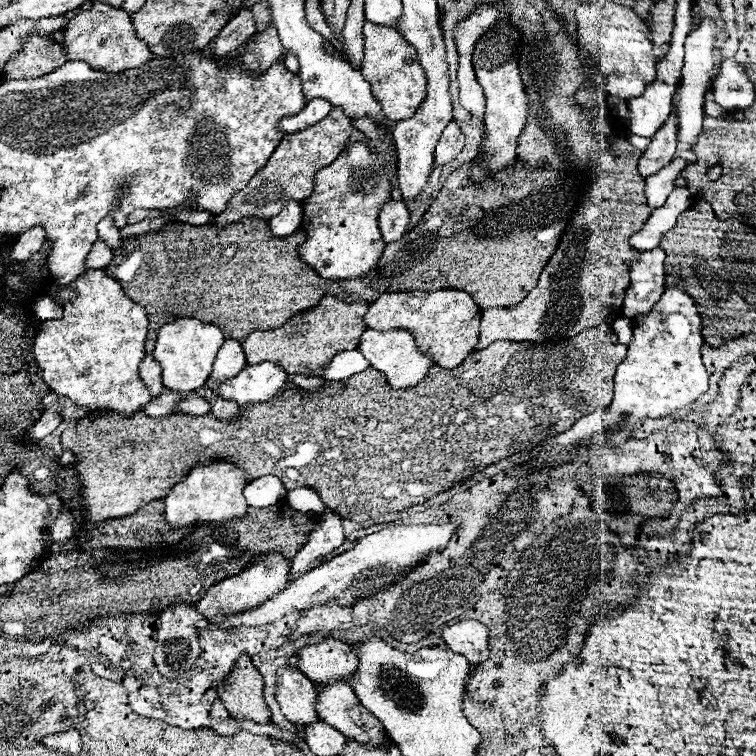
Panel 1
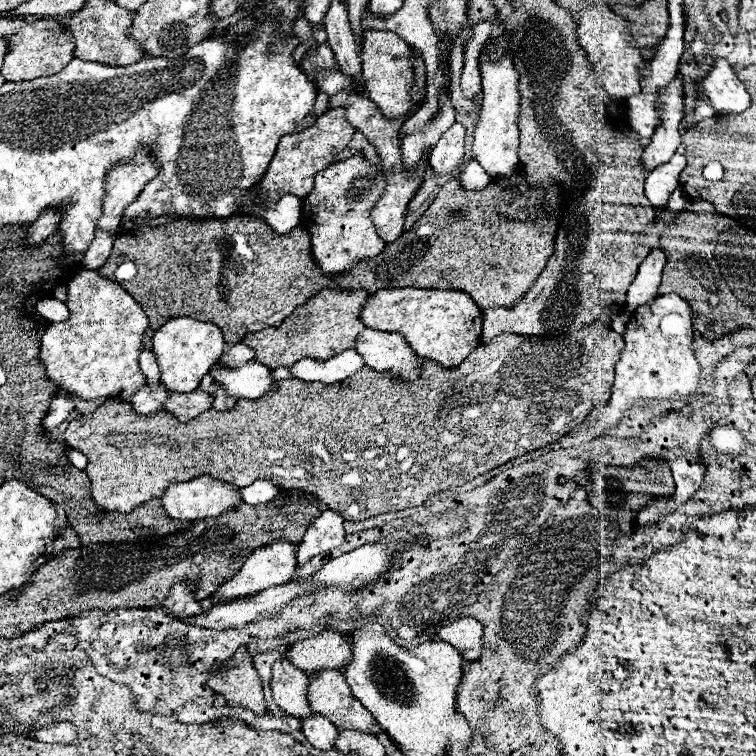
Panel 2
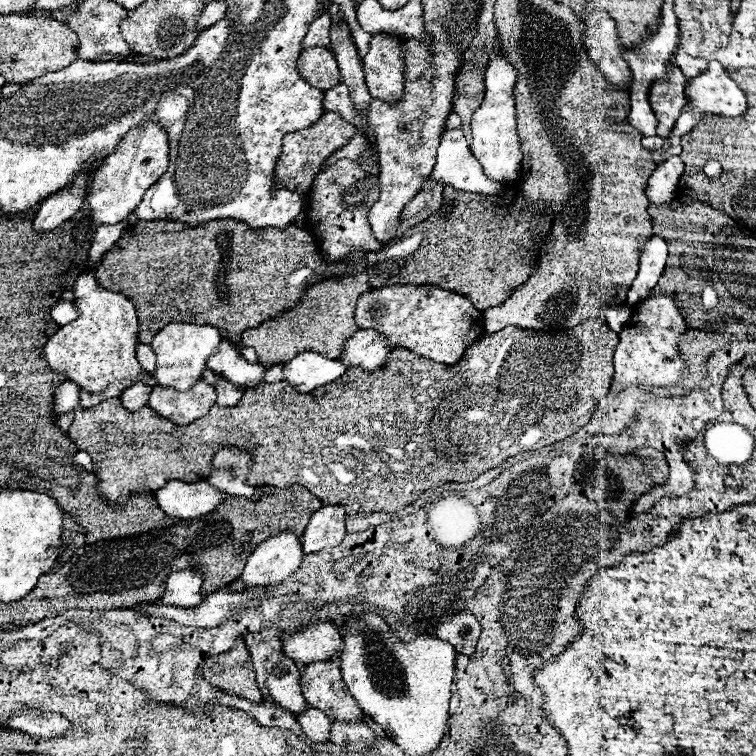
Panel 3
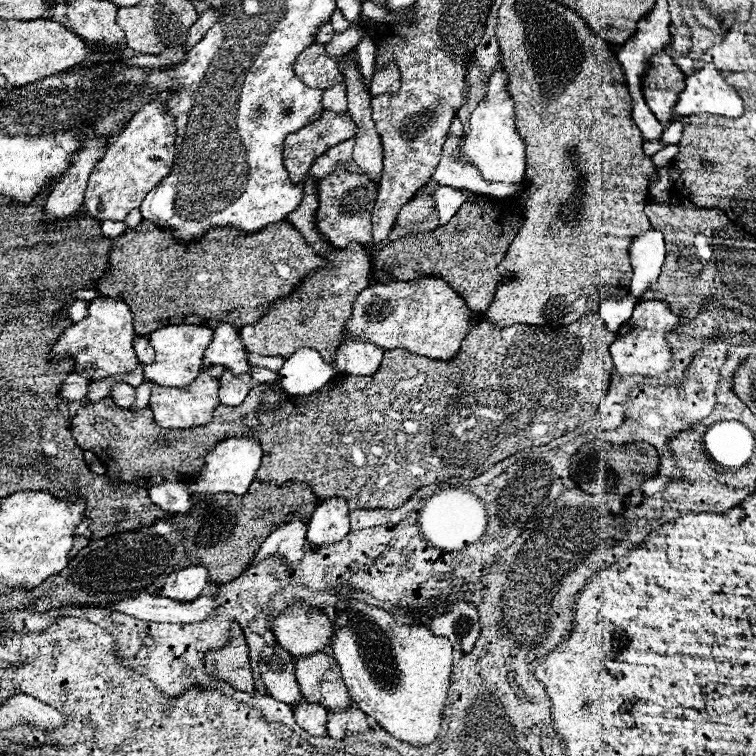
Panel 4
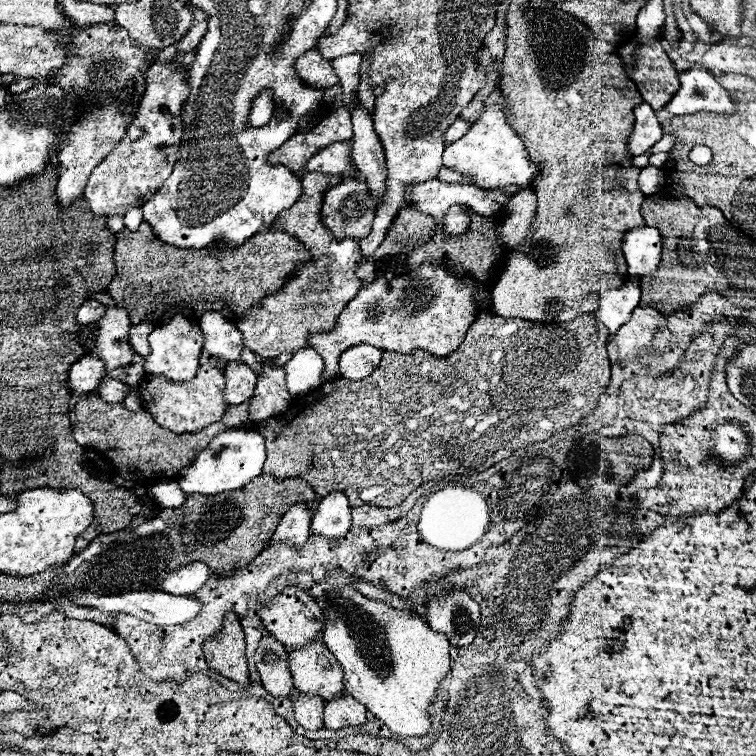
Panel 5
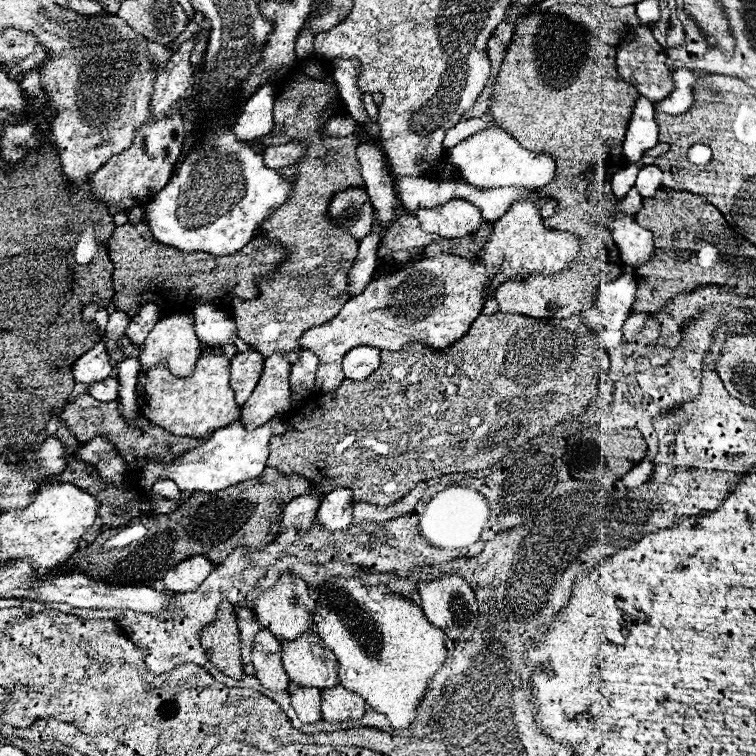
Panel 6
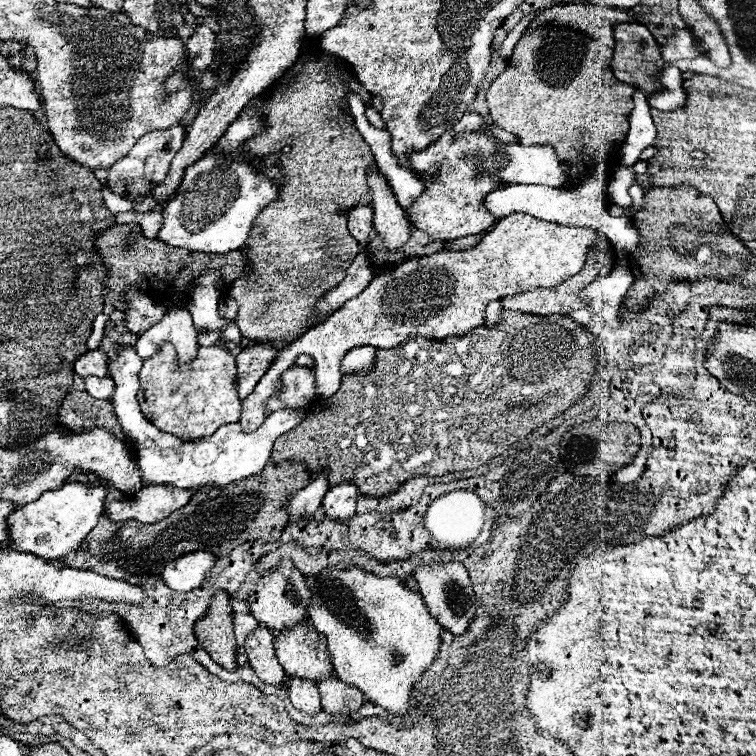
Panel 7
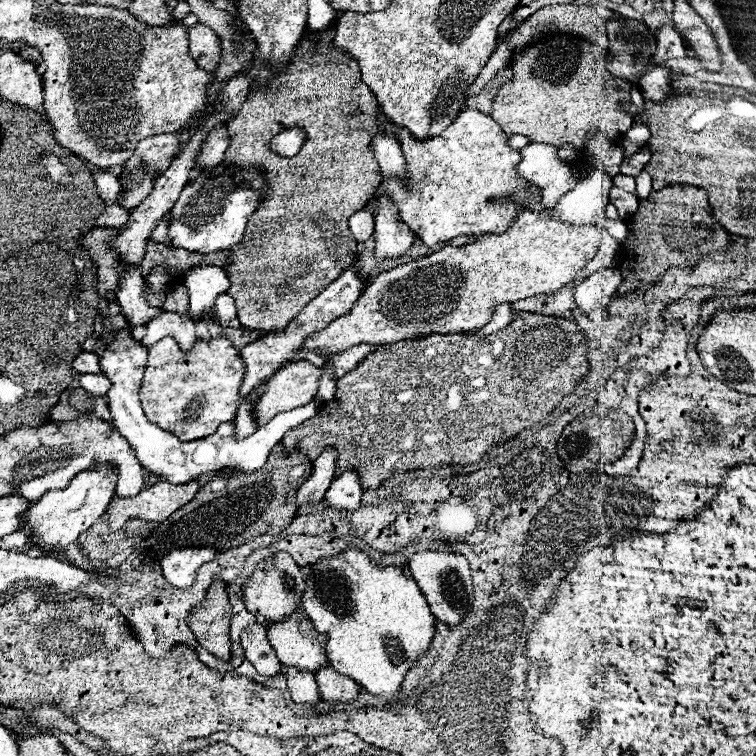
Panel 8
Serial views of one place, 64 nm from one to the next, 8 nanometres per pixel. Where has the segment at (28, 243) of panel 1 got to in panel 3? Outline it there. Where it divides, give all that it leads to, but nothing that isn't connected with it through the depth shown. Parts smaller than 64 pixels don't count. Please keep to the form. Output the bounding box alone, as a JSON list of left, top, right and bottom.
[34,168,88,232]

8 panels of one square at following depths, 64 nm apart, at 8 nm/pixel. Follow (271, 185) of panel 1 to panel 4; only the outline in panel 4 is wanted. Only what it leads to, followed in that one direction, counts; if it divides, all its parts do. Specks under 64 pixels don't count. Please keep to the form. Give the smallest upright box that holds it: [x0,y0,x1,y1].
[282,110,356,182]

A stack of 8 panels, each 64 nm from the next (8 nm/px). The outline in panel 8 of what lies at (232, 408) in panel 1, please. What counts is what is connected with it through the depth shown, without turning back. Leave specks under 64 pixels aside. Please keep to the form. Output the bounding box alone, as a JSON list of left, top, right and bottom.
[240,268,364,396]

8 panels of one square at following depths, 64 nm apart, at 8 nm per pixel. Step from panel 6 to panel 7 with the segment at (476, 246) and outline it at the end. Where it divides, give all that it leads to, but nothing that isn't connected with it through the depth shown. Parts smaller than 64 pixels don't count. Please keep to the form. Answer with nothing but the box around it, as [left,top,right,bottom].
[444,234,484,250]

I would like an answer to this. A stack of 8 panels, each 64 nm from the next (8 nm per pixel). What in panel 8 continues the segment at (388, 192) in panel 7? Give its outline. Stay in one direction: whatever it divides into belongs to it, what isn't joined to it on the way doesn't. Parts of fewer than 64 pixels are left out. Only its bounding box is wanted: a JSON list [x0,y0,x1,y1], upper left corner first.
[374,198,416,260]

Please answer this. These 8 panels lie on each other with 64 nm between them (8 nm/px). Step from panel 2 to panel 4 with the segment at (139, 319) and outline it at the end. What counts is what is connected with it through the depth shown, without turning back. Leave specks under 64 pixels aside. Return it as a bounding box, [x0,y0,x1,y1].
[54,298,140,380]

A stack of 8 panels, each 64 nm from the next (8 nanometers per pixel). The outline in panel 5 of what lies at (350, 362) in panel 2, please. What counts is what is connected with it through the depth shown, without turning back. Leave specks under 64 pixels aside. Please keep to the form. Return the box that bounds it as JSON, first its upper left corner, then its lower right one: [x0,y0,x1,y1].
[286,348,322,396]

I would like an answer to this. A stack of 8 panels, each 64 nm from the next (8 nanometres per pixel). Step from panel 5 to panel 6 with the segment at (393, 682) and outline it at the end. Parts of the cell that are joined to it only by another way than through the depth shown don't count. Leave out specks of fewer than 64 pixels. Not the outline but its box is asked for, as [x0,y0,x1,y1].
[314,576,446,730]

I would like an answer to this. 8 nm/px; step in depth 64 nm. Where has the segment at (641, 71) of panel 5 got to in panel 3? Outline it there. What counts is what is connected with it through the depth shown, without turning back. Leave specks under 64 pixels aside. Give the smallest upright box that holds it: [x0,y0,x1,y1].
[648,64,686,162]

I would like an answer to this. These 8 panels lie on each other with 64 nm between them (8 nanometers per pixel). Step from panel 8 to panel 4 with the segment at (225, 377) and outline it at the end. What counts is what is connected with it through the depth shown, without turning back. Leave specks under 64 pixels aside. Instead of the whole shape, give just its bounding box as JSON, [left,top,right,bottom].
[148,368,220,428]

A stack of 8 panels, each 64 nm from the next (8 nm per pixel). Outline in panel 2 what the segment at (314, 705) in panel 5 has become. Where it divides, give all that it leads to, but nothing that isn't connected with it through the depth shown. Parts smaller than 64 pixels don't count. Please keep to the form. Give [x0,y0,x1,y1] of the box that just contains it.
[302,714,336,750]

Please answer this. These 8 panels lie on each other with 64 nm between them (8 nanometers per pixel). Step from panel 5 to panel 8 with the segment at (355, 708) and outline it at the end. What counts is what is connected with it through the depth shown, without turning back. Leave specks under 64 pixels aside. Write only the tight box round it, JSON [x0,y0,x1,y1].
[316,664,356,702]

